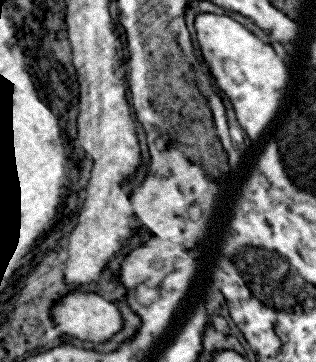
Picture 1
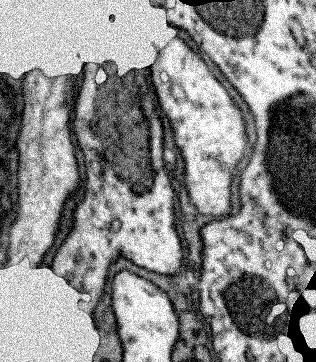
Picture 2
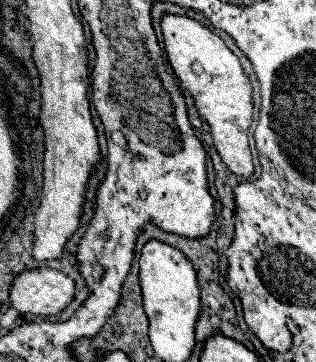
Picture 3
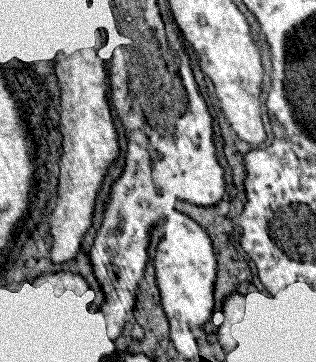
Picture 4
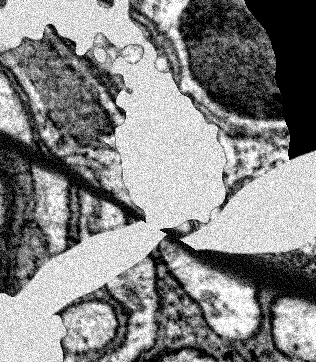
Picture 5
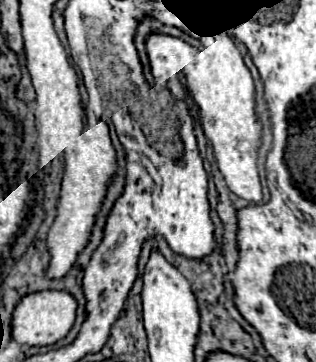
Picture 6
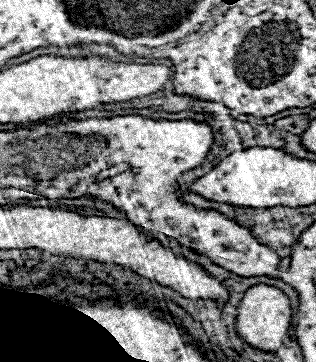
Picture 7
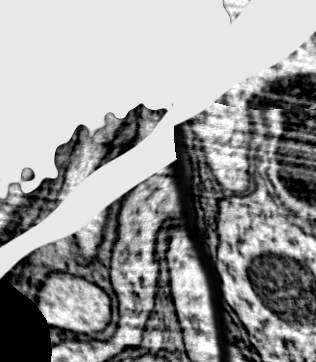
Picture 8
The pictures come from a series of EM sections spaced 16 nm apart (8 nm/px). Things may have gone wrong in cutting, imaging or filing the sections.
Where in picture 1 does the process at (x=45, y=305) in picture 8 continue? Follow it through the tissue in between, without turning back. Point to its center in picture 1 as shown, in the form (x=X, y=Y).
(x=88, y=316)

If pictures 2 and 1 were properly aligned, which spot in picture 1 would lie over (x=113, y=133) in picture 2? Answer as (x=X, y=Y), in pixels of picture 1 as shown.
(x=173, y=109)

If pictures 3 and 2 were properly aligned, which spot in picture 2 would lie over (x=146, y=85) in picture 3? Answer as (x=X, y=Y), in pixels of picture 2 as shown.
(x=126, y=113)

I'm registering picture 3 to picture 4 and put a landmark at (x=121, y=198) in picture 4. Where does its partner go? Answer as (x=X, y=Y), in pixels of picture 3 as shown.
(x=105, y=203)

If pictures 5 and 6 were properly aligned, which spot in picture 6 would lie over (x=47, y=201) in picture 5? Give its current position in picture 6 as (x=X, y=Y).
(x=69, y=223)

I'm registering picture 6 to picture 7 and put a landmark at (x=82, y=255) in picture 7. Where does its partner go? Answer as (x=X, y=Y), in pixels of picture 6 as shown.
(x=42, y=143)

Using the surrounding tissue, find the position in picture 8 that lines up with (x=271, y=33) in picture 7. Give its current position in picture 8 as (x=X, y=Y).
(x=314, y=291)

